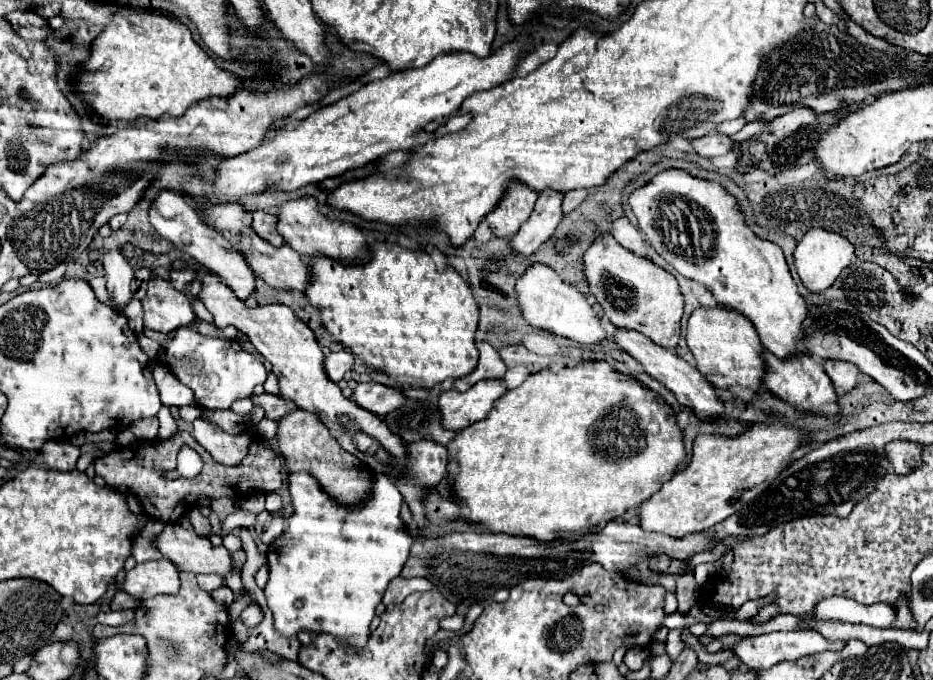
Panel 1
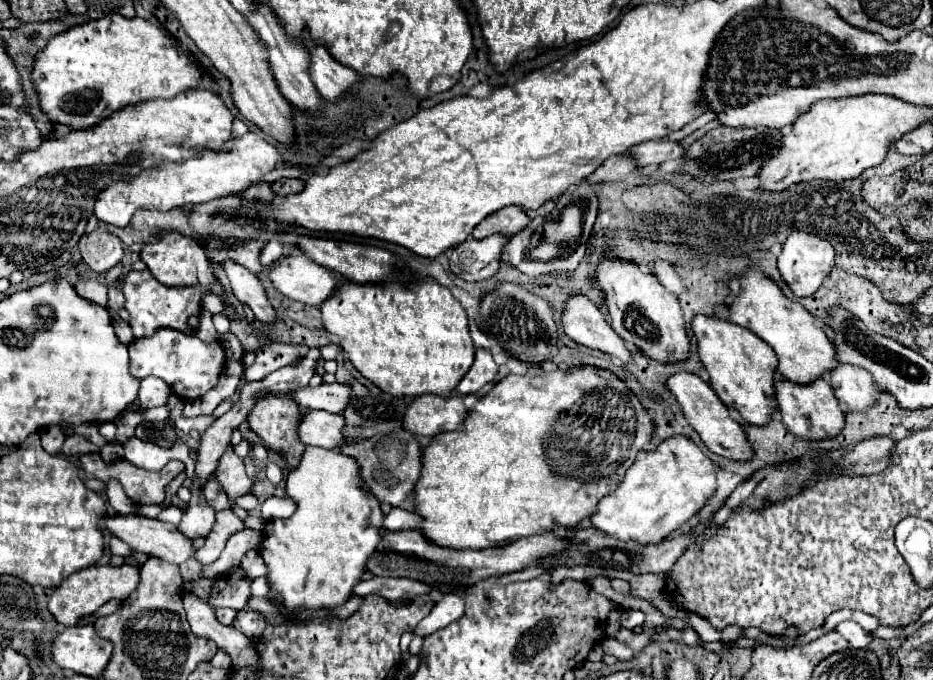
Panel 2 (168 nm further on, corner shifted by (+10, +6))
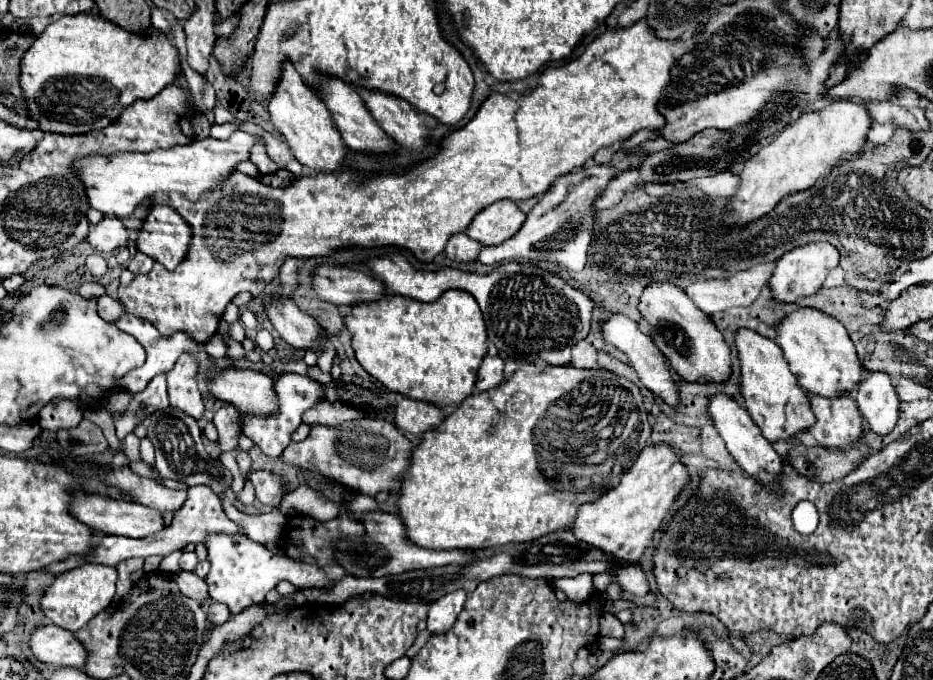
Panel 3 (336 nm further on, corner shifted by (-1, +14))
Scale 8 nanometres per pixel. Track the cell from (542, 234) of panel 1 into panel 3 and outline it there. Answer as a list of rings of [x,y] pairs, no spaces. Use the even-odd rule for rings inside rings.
[[[466,233],[454,235],[446,245],[446,257],[456,263],[472,263],[478,259],[480,251],[484,249],[482,243],[472,241]]]

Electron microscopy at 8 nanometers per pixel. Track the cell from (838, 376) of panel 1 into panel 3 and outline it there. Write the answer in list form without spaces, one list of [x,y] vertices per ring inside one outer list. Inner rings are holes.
[[[868,371],[854,391],[854,401],[874,433],[886,435],[898,421],[898,395],[890,383],[890,375]]]

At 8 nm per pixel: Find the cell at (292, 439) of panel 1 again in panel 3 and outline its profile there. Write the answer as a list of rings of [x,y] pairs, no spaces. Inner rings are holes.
[[[228,369],[214,377],[210,393],[232,403],[244,415],[270,417],[278,409],[278,393],[274,381],[260,371]]]

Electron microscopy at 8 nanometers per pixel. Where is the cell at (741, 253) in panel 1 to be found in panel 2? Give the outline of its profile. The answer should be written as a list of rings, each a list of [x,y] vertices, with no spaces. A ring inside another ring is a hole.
[[[749,269],[745,275],[737,277],[737,281],[741,285],[741,293],[729,307],[729,317],[735,325],[749,329],[773,347],[779,359],[779,373],[785,381],[809,385],[839,365],[825,325],[819,323],[817,317],[813,317],[801,303],[785,299],[781,289],[759,269]]]

